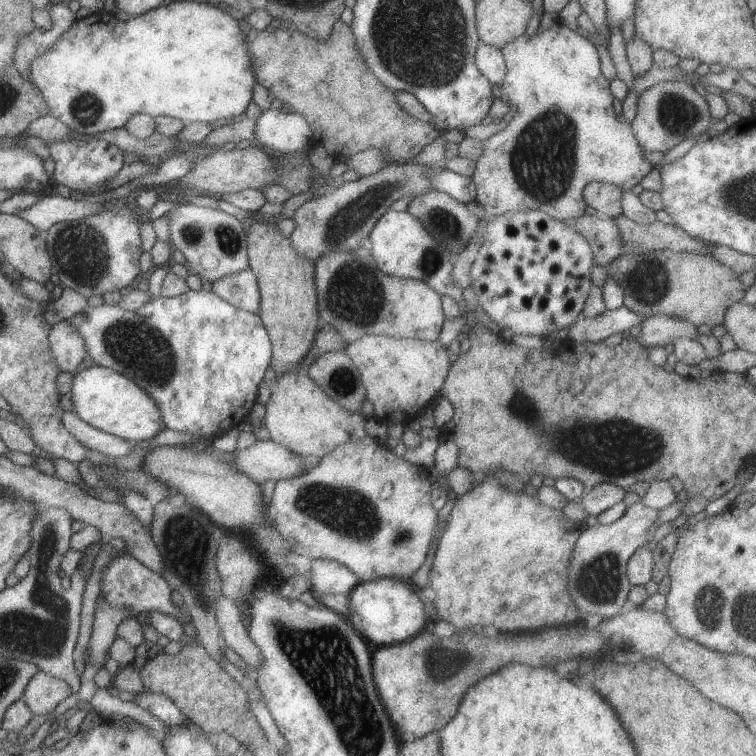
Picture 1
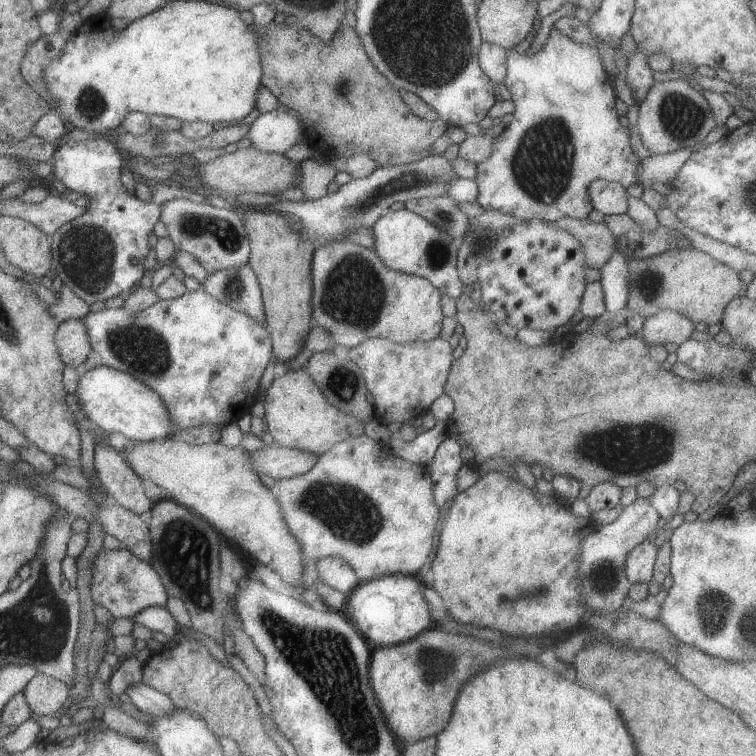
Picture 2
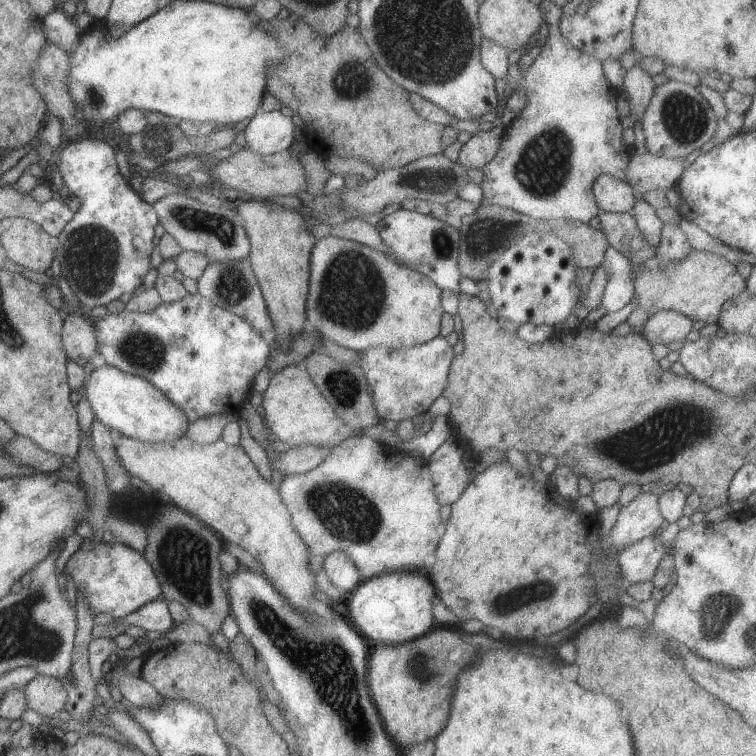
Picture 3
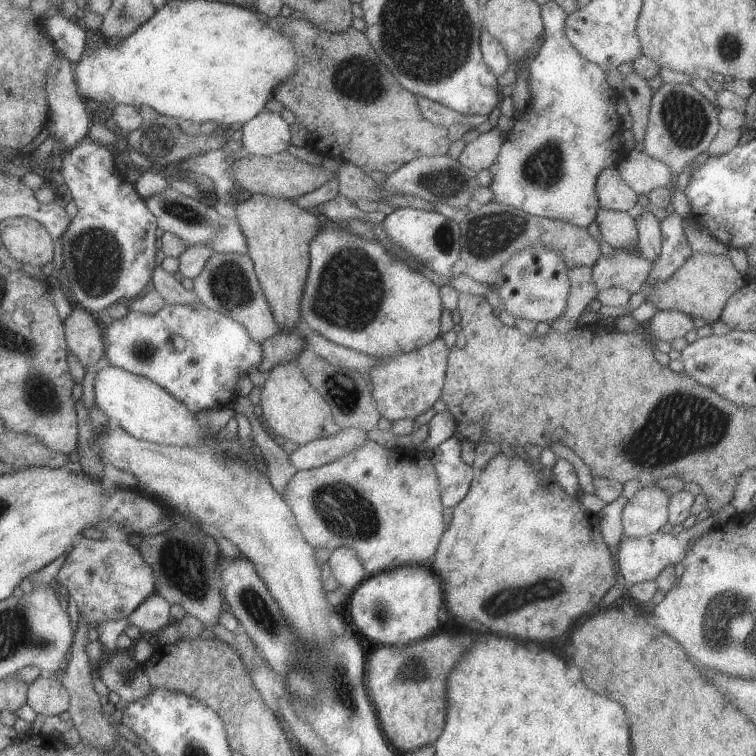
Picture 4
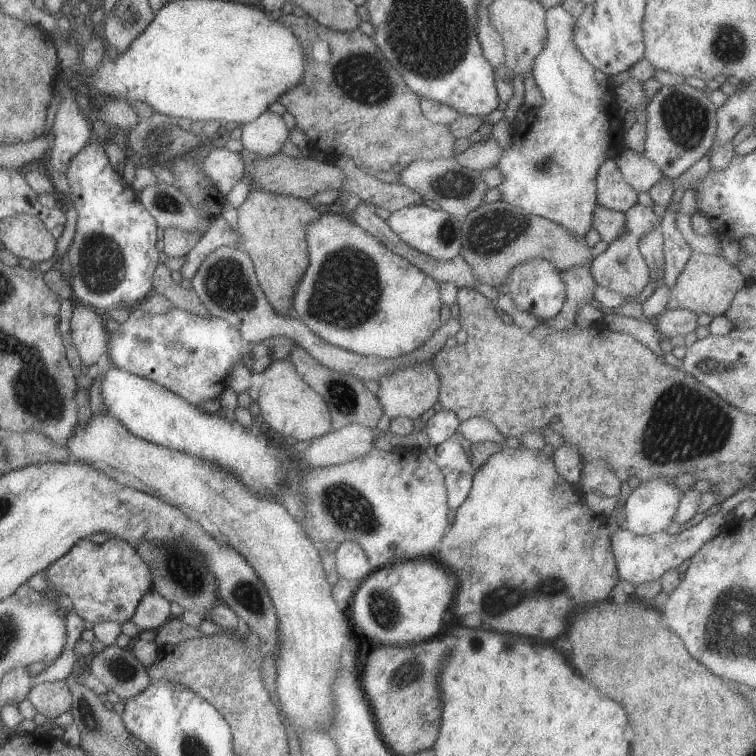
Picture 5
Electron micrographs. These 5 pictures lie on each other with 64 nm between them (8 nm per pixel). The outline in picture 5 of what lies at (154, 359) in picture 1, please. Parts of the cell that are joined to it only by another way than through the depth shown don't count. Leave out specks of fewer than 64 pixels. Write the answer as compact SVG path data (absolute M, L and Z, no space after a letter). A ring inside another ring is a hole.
M171 306L169 312L161 316L149 316L133 308L129 320L119 324L117 332L109 332L107 354L115 368L151 380L191 406L199 406L201 402L215 400L225 392L229 370L237 362L243 362L245 354L251 358L249 350L251 344L243 342L239 330L225 320L217 316L201 318L201 314L191 314Z

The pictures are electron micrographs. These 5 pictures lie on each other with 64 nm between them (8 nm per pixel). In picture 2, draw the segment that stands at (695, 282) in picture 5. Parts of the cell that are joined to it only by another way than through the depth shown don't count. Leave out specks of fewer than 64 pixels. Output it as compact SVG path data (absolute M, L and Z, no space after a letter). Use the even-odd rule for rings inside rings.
M685 248L679 252L663 252L647 260L629 260L629 300L625 310L639 312L641 316L653 316L661 310L673 310L687 316L693 324L705 322L707 326L723 320L723 308L733 298L743 298L747 284L739 280L739 274L715 260L713 256Z

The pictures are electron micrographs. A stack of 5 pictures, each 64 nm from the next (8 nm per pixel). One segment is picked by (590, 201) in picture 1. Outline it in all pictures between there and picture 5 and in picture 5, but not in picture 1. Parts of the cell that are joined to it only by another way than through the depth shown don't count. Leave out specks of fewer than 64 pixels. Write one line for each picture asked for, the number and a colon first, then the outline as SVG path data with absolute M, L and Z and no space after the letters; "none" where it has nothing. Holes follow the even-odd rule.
2: M593 180L587 188L593 208L605 216L621 216L627 212L629 194L625 190L621 184L609 180Z
3: M601 174L593 182L593 196L597 202L597 212L631 214L635 206L631 186L625 180L619 180L611 174Z
4: M605 168L597 176L597 200L599 208L615 212L633 212L637 210L637 194L621 180L617 168Z
5: M605 160L597 170L597 204L623 214L637 204L637 192L627 186L615 160Z

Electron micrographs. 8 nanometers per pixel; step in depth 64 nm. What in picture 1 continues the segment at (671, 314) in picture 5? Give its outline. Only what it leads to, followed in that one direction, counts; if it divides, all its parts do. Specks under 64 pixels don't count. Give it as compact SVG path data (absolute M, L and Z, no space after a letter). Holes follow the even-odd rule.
M667 314L643 318L641 336L639 336L641 346L649 350L665 348L665 344L675 344L677 340L697 340L697 326Z

